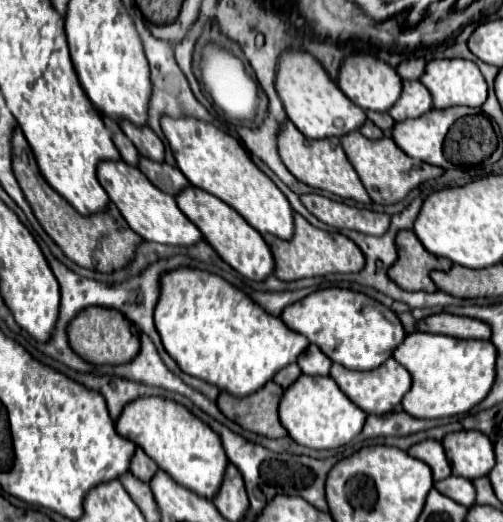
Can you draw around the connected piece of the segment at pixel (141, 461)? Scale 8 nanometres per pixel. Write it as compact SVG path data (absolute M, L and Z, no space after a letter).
M138 447L138 449L136 449L136 455L134 455L134 459L132 459L132 465L130 465L130 473L132 473L136 479L140 479L140 481L150 483L152 477L156 475L156 471L158 471L158 465Z

